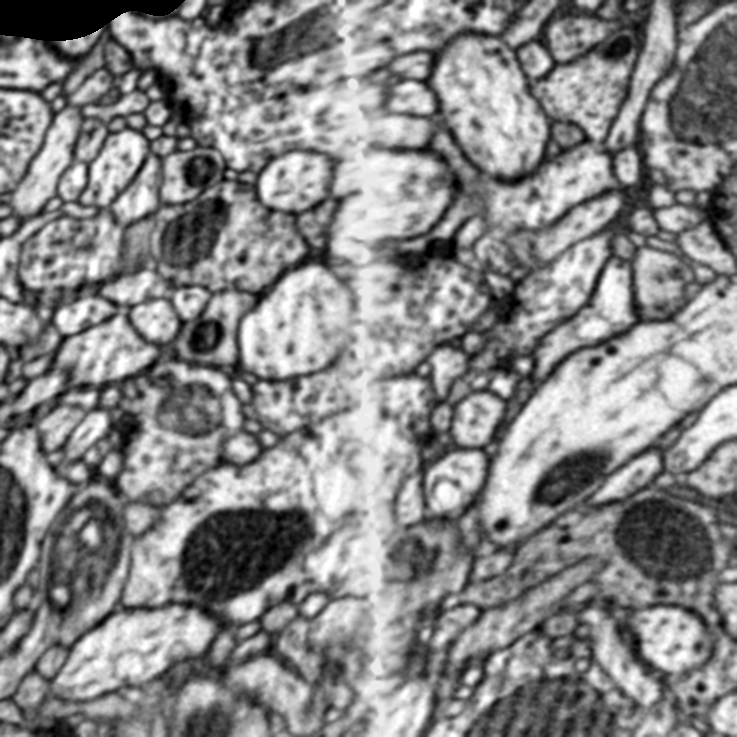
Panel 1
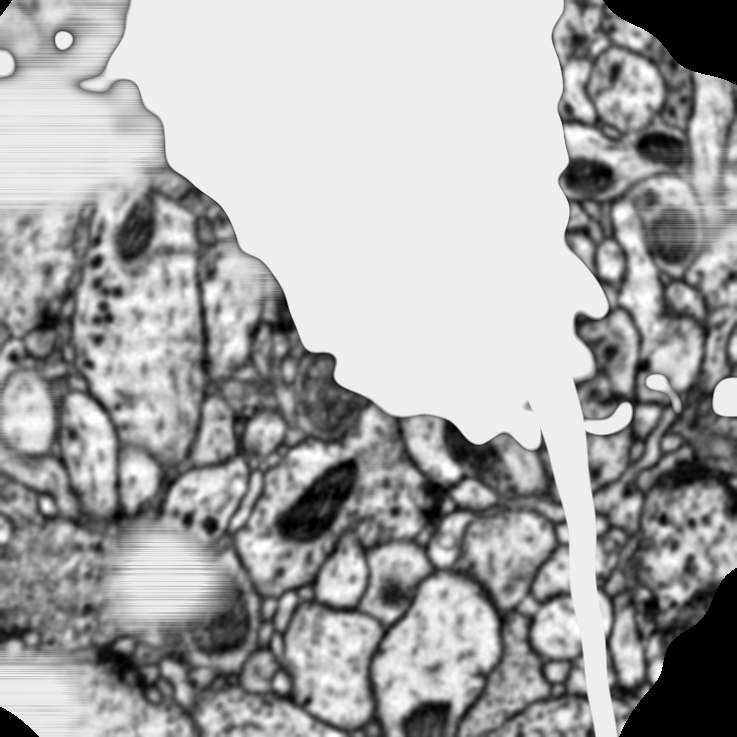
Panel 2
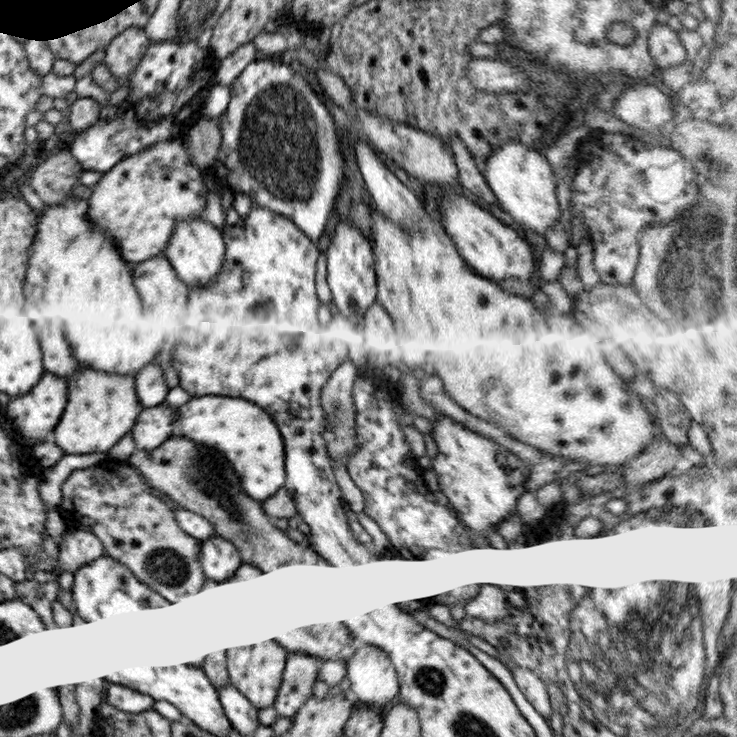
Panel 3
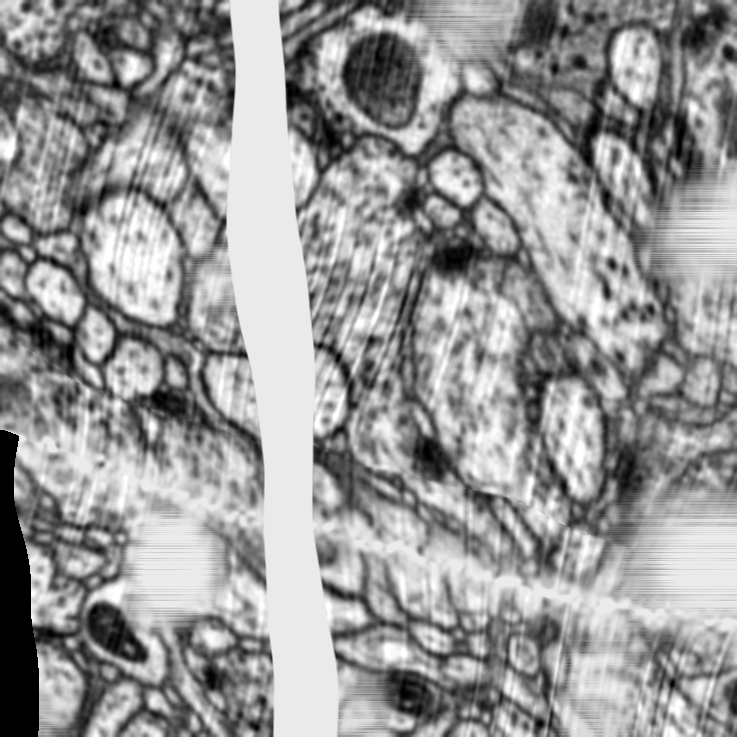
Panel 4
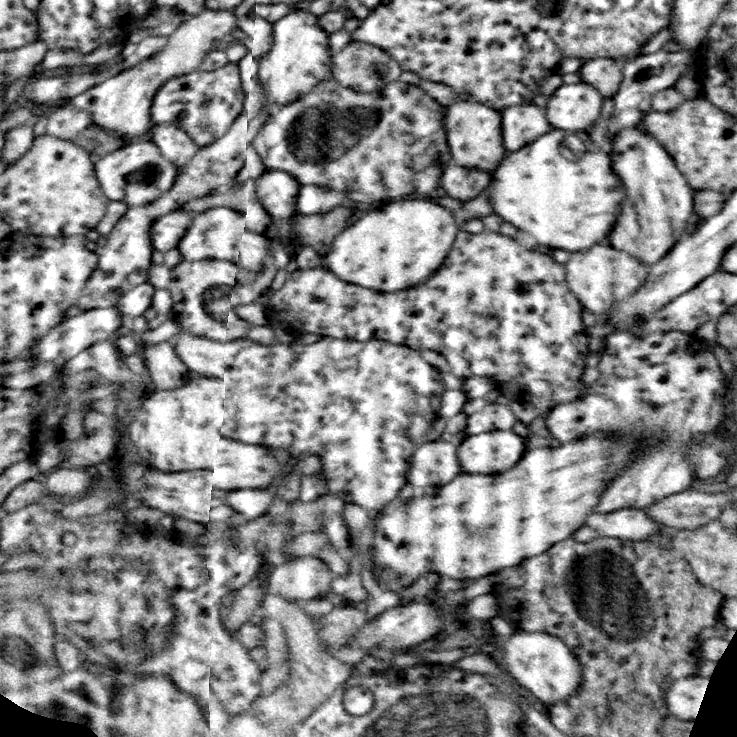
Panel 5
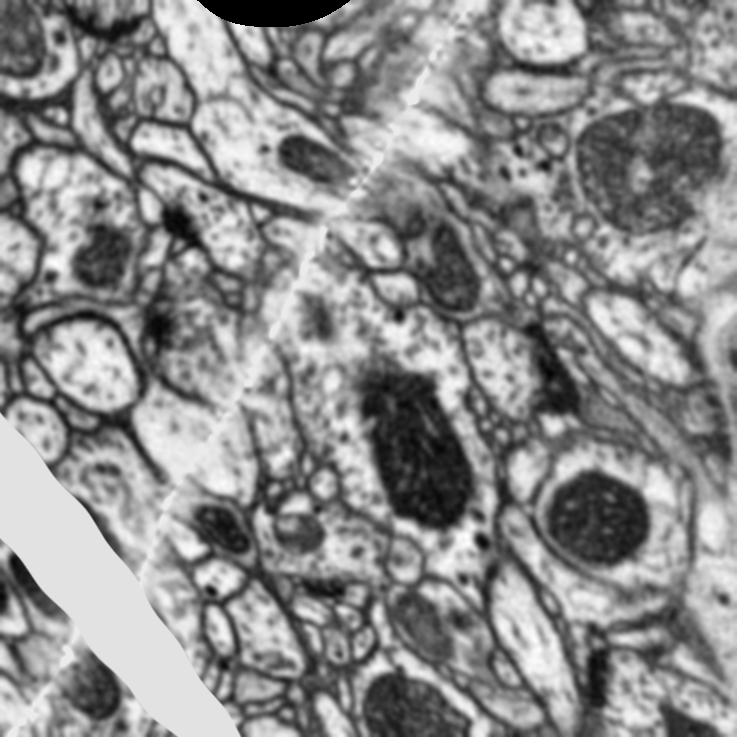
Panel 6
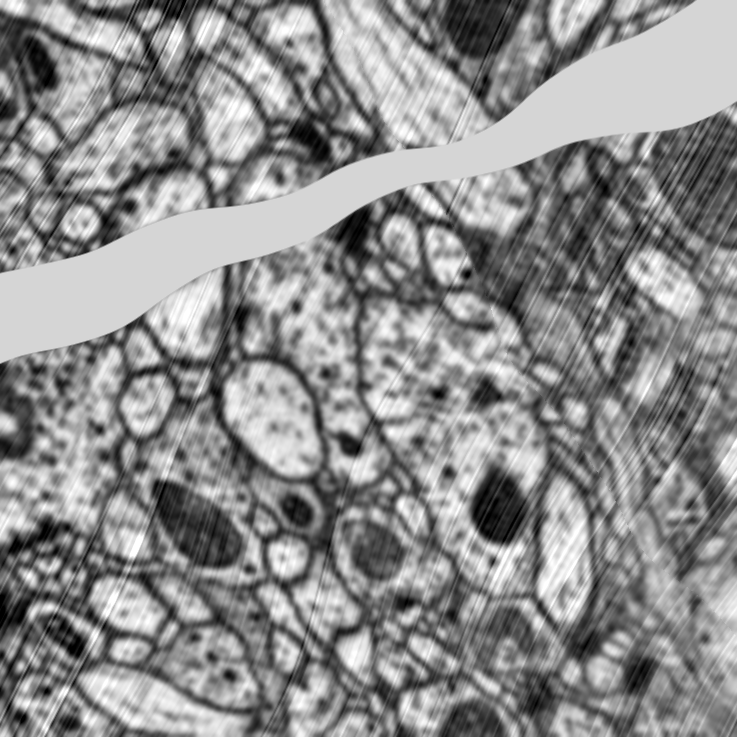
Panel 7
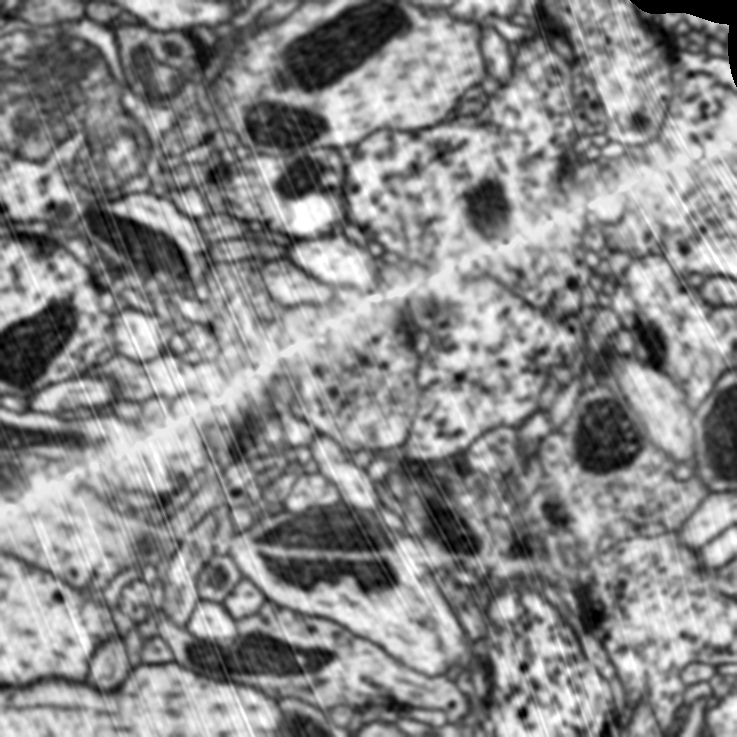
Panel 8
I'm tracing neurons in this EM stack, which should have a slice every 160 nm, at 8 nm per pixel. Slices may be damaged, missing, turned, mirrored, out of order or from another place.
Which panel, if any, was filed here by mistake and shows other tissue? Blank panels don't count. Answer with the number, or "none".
8

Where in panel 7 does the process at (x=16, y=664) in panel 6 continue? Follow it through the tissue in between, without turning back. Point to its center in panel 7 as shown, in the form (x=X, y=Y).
(x=189, y=606)

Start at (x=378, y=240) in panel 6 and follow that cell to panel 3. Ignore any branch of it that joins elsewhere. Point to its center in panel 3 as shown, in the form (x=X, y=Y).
(x=352, y=277)

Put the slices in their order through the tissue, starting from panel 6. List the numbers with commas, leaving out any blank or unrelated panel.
6, 1, 7, 5, 4, 3, 2

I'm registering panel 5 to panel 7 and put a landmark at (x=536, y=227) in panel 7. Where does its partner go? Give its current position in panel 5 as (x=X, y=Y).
(x=445, y=556)

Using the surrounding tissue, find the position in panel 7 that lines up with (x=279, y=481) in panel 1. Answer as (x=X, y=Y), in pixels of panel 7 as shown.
(x=432, y=461)

